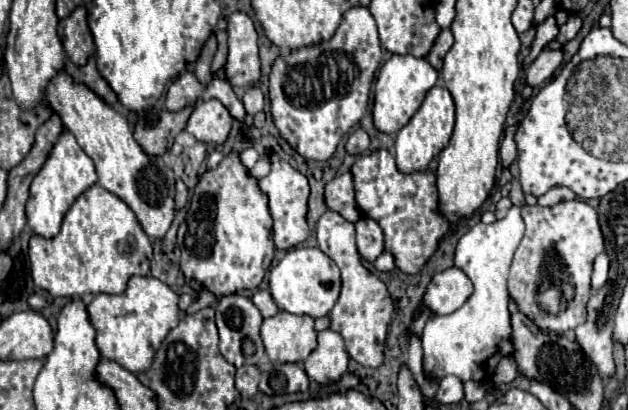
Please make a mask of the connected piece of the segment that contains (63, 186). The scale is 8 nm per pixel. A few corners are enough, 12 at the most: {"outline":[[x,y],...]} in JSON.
{"outline":[[64,131],[30,185],[28,227],[56,237],[70,205],[98,181]]}

